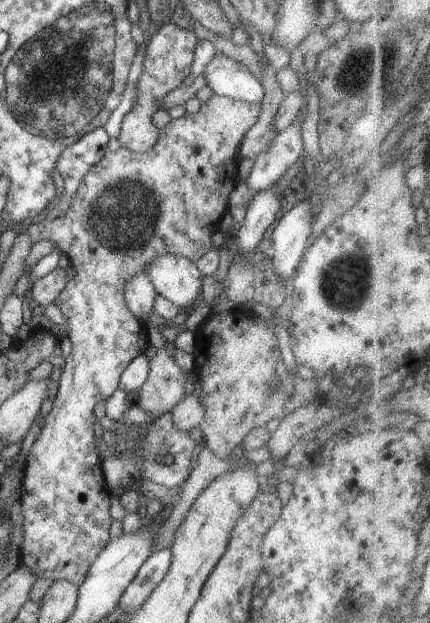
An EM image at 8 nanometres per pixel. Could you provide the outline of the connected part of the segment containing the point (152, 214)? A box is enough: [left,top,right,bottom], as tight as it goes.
[18,93,259,586]

